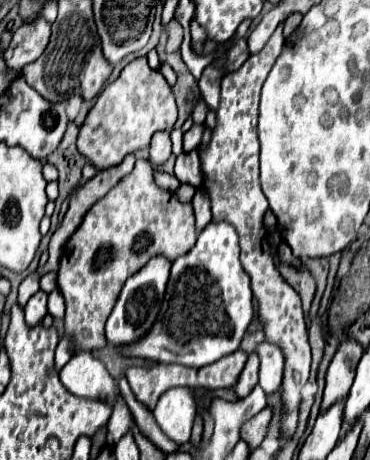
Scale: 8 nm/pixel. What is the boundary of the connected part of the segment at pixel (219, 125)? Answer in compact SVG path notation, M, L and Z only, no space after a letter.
M284 22L270 36L268 44L252 54L236 72L228 72L222 78L220 106L216 110L216 128L208 146L198 146L200 164L202 164L202 188L210 198L212 222L226 220L240 234L240 262L252 280L252 292L258 300L258 320L268 342L276 344L284 354L284 378L280 386L282 394L282 418L280 430L284 442L296 432L298 426L298 408L300 408L300 388L308 382L310 372L310 344L308 328L304 322L304 310L300 304L298 292L284 280L280 274L274 256L268 244L268 232L264 226L264 214L268 210L268 200L260 188L258 172L258 102L260 88L274 66L276 58L284 46Z

